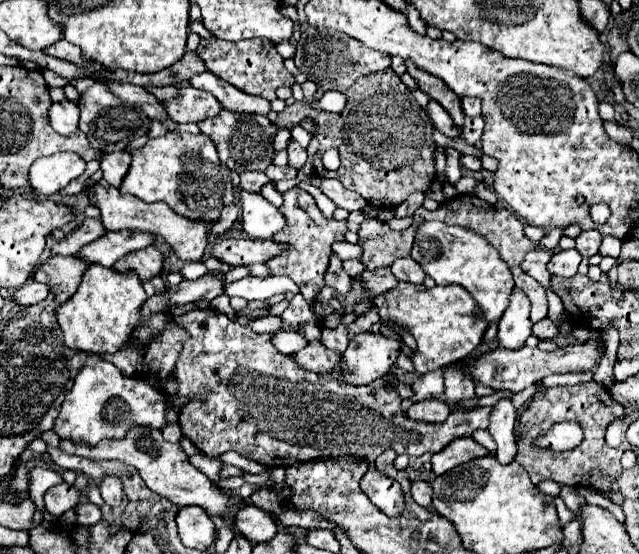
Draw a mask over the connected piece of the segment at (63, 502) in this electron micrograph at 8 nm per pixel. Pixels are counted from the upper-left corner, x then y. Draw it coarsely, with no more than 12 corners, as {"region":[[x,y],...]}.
{"region":[[66,482],[44,494],[46,510],[62,516],[78,504],[82,490]]}

